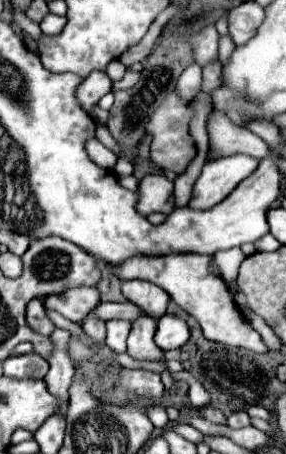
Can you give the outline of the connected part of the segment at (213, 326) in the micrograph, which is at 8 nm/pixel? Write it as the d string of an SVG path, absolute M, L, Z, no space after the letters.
M179 253L179 255L165 255L165 257L135 257L119 267L111 265L111 269L123 281L145 279L165 289L183 311L187 311L191 317L199 321L203 335L209 341L223 343L229 347L246 348L258 354L268 354L268 347L261 335L253 329L251 321L237 309L235 297L227 287L227 283L211 271L211 263L213 263L213 257L207 257L207 255Z

